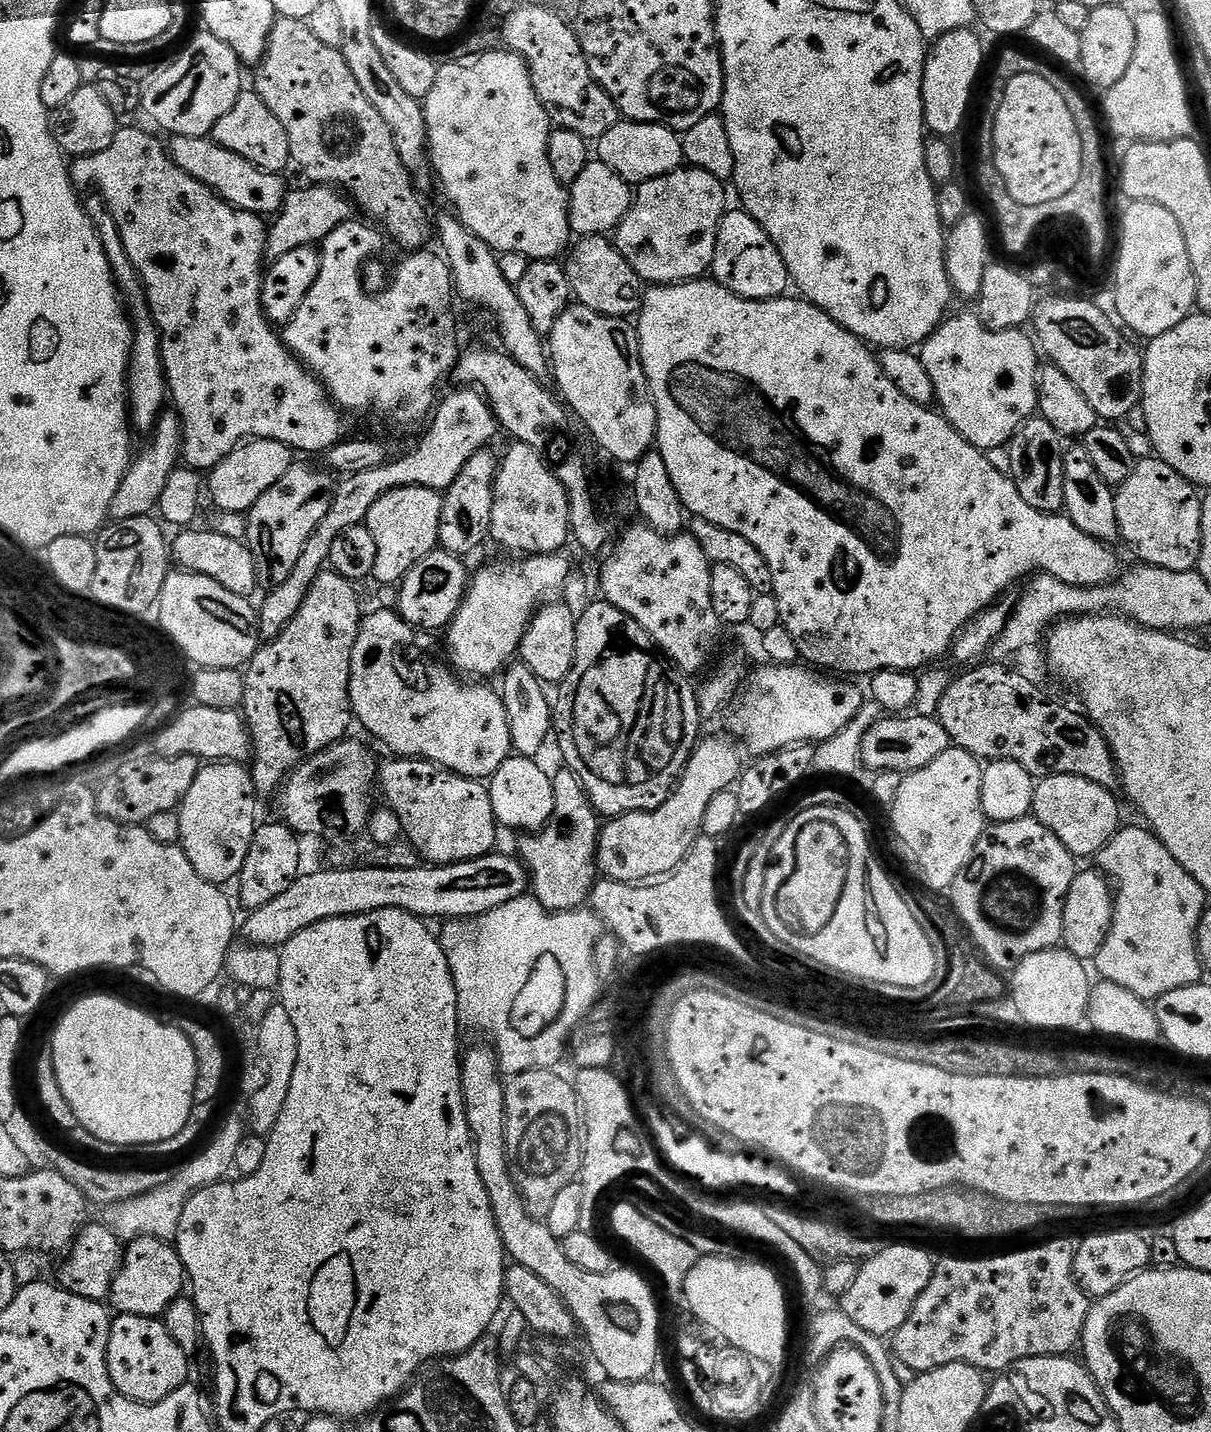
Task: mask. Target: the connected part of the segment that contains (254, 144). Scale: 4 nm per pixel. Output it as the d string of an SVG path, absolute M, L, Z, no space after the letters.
M255 90L241 91L238 102L218 118L213 126L210 138L218 146L246 158L254 166L258 166L263 172L283 173L284 167L289 167L292 155L290 154L290 142L286 130L282 130L282 122L274 118L270 106L262 102L262 98Z

